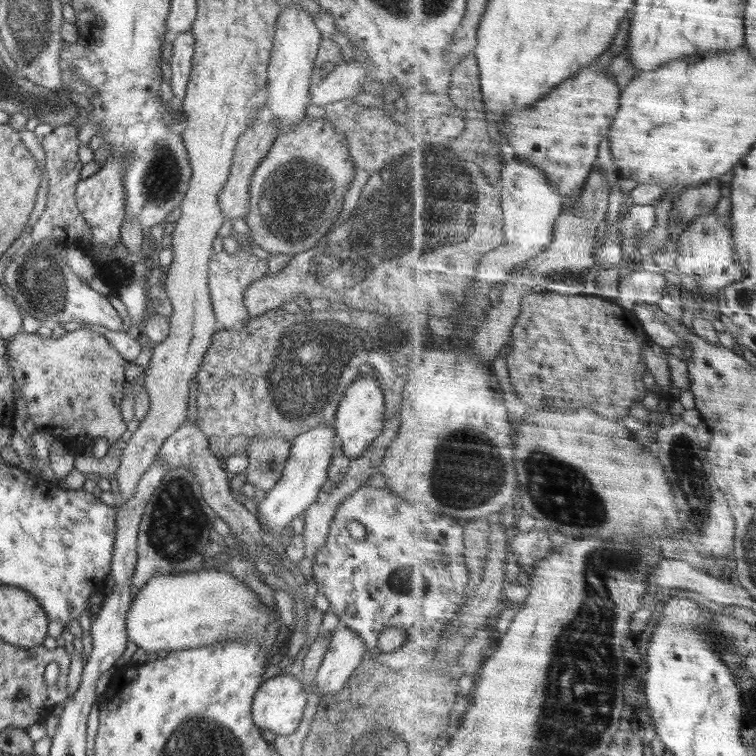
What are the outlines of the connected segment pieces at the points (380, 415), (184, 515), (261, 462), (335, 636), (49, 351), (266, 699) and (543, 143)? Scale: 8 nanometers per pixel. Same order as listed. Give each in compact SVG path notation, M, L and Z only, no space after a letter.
M361 375L351 383L340 399L335 412L335 437L344 454L358 459L369 448L384 428L385 400L381 387L371 375Z
M176 467L167 470L161 478L159 487L152 493L150 500L145 503L137 534L137 563L131 580L131 596L137 597L140 589L152 577L176 576L200 571L204 568L202 550L211 547L210 530L214 520L219 516L206 504L201 495L201 486L194 474L186 467Z
M254 437L246 452L249 458L249 465L245 470L247 481L263 493L272 490L282 476L283 468L290 456L291 446L291 440L286 439L286 437Z
M339 626L332 632L314 682L321 690L321 697L332 696L344 688L347 678L363 659L365 650L363 640L352 629Z
M89 329L67 332L56 340L22 331L7 340L6 344L6 362L14 372L14 399L18 396L24 398L29 419L38 431L44 431L54 438L62 435L103 438L111 445L121 439L127 431L127 424L120 413L120 402L124 398L123 386L127 383L124 372L128 362L116 352L106 337Z
M284 671L281 675L265 680L254 693L254 700L251 706L251 715L254 724L263 730L271 730L276 735L283 738L292 734L303 718L304 706L306 706L306 696L304 686L300 678L290 675Z
M597 63L582 74L564 82L536 106L509 114L509 146L511 154L544 170L565 195L566 204L581 198L588 176L598 161L600 144L611 140L612 128L622 106L624 90L620 88L613 72L598 67Z

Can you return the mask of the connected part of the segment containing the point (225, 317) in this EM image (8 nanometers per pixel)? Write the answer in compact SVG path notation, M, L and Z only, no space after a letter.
M238 249L234 254L225 250L213 253L209 260L209 292L214 308L214 315L218 323L218 330L228 332L243 332L251 320L246 306L244 306L244 292L250 284L268 274L267 259L261 259L248 250Z

